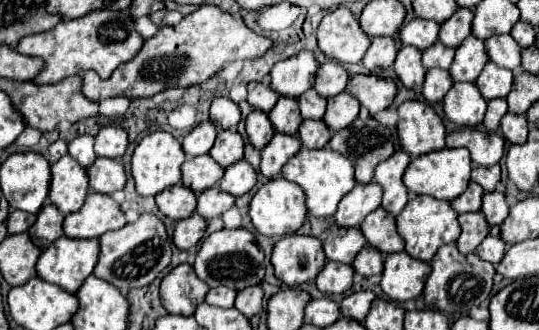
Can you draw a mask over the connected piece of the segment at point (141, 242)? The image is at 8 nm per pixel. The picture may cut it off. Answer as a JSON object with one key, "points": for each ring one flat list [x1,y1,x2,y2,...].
{"points":[[140,215,138,221,126,223,122,229,104,233,100,237,100,259,94,275,106,279,120,291,138,289,150,285,170,265,170,257,172,249,164,223,156,215]]}

